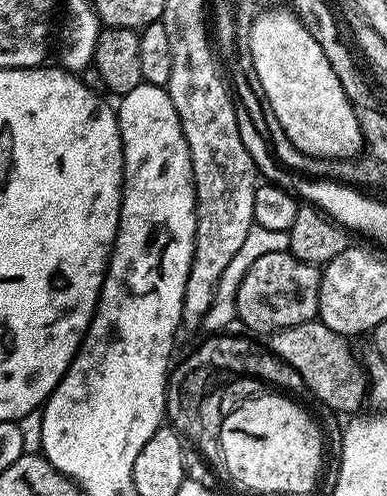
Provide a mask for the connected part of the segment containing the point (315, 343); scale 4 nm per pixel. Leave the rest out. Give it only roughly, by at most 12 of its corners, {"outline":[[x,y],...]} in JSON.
{"outline":[[312,321],[276,331],[269,350],[335,411],[367,397],[344,336]]}

